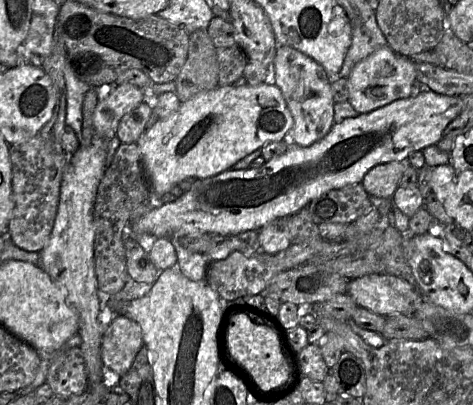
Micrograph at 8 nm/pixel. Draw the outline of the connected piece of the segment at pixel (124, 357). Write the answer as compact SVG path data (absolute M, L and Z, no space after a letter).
M116 316L105 328L101 359L105 368L123 376L144 346L139 324L125 316Z

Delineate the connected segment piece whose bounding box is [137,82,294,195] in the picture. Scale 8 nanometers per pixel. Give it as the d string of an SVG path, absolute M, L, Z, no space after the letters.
M274 84L217 86L201 92L182 102L173 114L152 123L138 140L149 188L162 195L183 180L228 170L264 144L283 141L293 124L282 92Z

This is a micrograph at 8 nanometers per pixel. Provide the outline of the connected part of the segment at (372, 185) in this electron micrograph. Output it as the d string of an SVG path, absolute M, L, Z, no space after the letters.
M407 158L402 161L378 164L365 174L361 185L370 196L391 199L399 187L405 169L411 167L413 166Z

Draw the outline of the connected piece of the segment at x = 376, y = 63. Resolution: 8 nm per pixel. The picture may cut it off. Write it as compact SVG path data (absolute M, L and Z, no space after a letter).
M388 45L381 47L354 65L348 78L348 102L358 112L365 114L395 100L412 95L417 77L416 63L395 53Z

